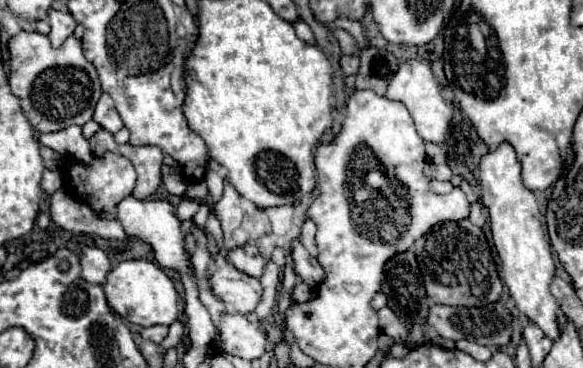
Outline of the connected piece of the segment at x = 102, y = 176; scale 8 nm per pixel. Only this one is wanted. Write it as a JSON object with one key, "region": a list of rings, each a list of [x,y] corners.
{"region":[[[105,153],[105,157],[101,159],[93,159],[91,165],[83,165],[83,163],[71,163],[65,171],[65,177],[67,177],[67,191],[79,199],[83,199],[95,213],[103,215],[103,217],[109,217],[109,219],[115,219],[115,205],[129,197],[133,187],[135,187],[135,169],[133,165],[121,157],[121,155],[115,155],[115,153]]]}

